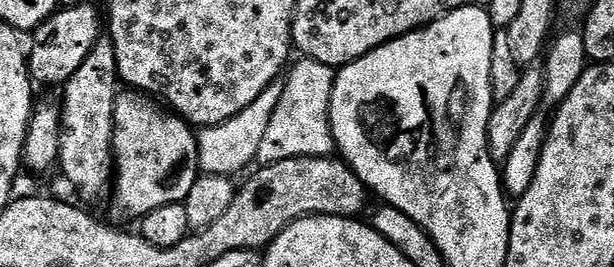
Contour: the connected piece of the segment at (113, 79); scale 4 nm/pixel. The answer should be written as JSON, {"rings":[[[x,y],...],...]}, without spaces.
{"rings":[[[102,37],[87,53],[87,61],[79,65],[75,77],[63,85],[65,96],[59,99],[61,109],[61,148],[57,154],[59,171],[77,190],[76,198],[82,204],[97,203],[110,198],[115,183],[115,156],[113,154],[113,126],[115,105],[119,94],[119,76],[112,39]]]}

